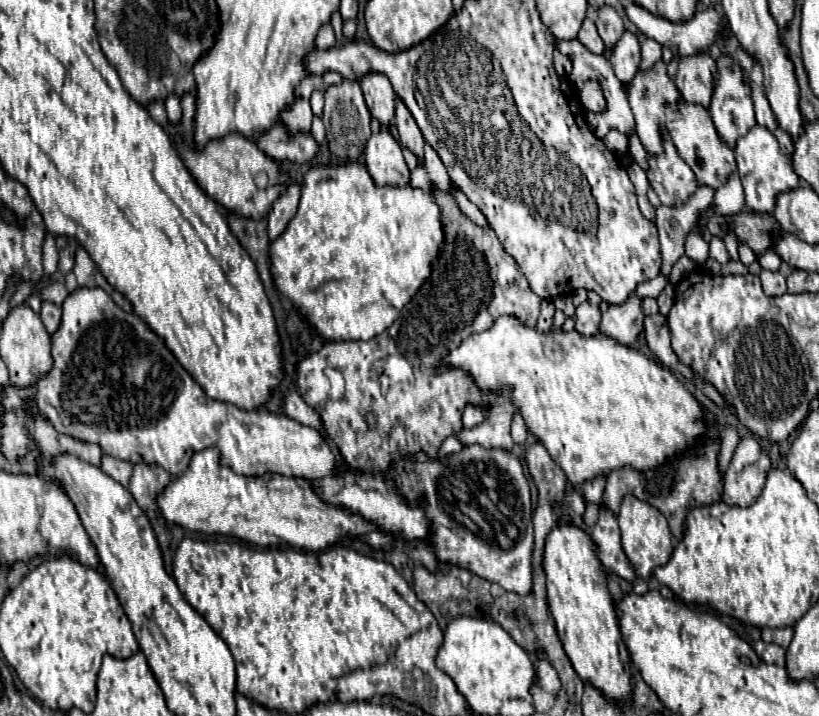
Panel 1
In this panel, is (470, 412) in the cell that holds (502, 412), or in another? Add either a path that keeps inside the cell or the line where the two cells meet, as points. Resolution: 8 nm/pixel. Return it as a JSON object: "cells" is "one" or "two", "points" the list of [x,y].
{"cells":"two","points":[[463,427],[469,429],[475,428],[476,426],[482,424],[482,422],[485,422],[489,414],[490,406]]}

